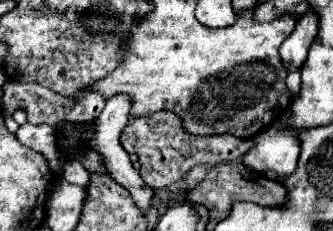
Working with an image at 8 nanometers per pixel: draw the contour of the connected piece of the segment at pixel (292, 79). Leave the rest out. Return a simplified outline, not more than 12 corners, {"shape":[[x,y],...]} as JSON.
{"shape":[[301,71],[288,72],[286,85],[293,98],[298,97]]}

